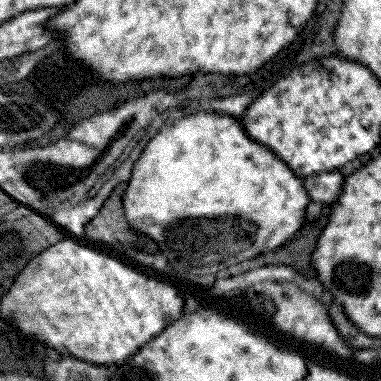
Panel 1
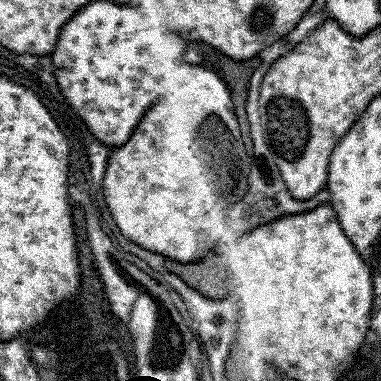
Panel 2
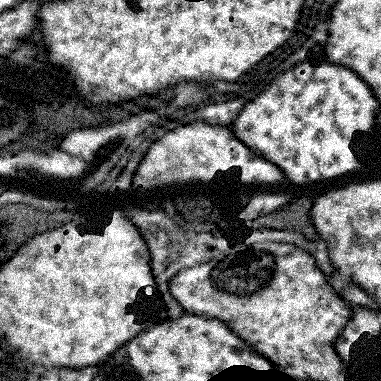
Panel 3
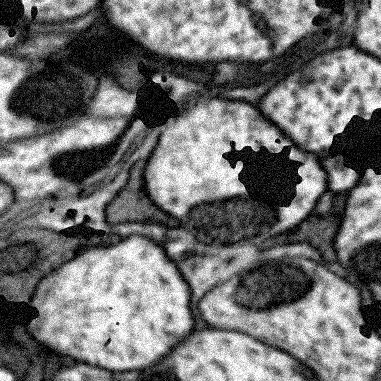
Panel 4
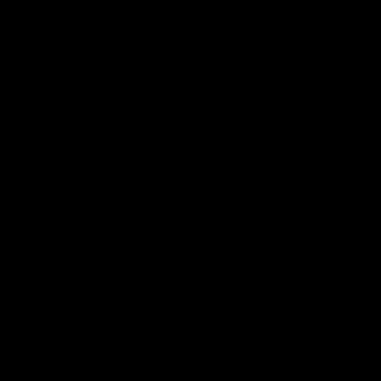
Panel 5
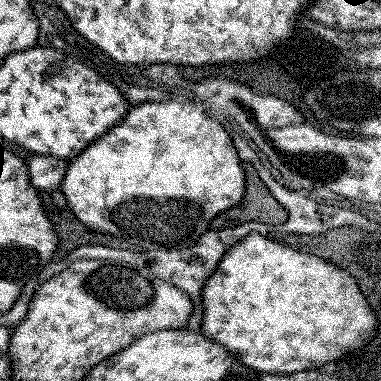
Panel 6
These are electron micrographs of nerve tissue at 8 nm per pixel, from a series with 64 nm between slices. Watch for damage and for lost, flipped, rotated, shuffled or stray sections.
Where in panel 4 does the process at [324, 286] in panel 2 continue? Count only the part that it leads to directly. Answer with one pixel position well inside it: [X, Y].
[123, 307]

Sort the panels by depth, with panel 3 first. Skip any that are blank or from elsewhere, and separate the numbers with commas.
3, 2, 1, 6, 4

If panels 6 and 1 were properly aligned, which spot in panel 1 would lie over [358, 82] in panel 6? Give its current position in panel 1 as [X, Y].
[15, 100]

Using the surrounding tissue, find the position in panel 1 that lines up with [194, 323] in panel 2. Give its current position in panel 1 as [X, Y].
[62, 206]

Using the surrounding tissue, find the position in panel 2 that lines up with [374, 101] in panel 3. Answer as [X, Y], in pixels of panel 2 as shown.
[91, 13]

